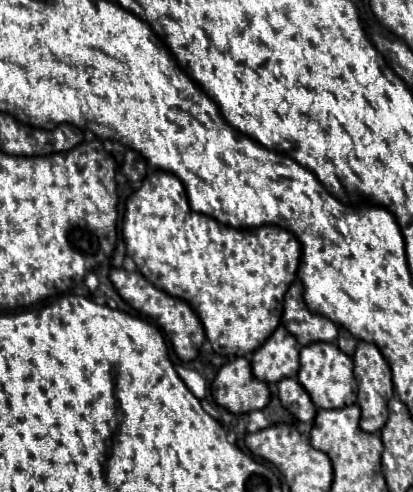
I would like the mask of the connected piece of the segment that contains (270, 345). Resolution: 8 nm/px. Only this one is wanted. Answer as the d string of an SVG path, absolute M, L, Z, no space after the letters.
M278 326L276 332L254 352L252 372L258 380L278 382L282 378L296 378L300 368L300 350L298 342L284 326Z

